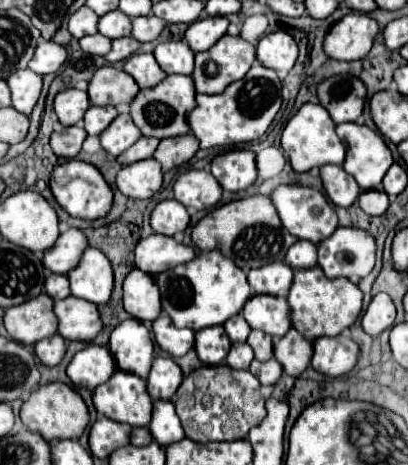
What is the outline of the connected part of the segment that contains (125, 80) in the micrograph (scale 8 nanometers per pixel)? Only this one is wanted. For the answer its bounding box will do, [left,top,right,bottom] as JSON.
[89,66,137,106]

